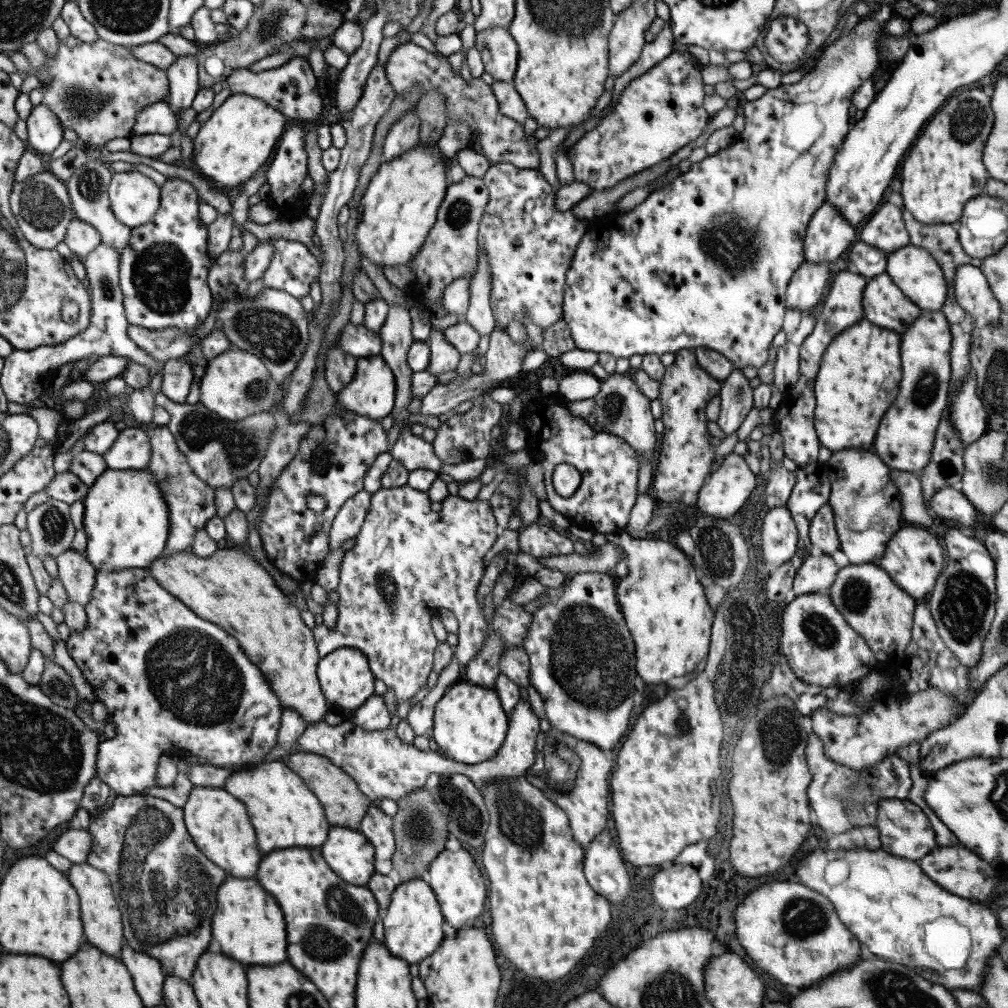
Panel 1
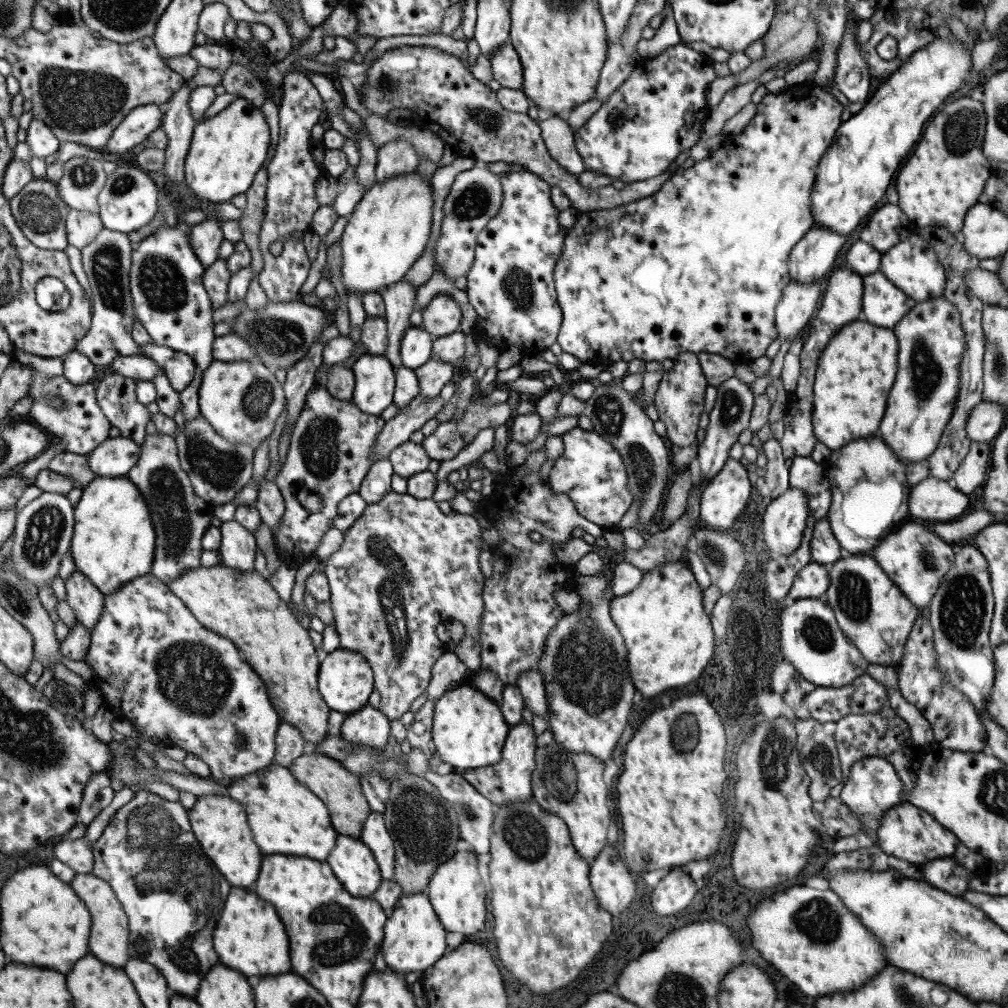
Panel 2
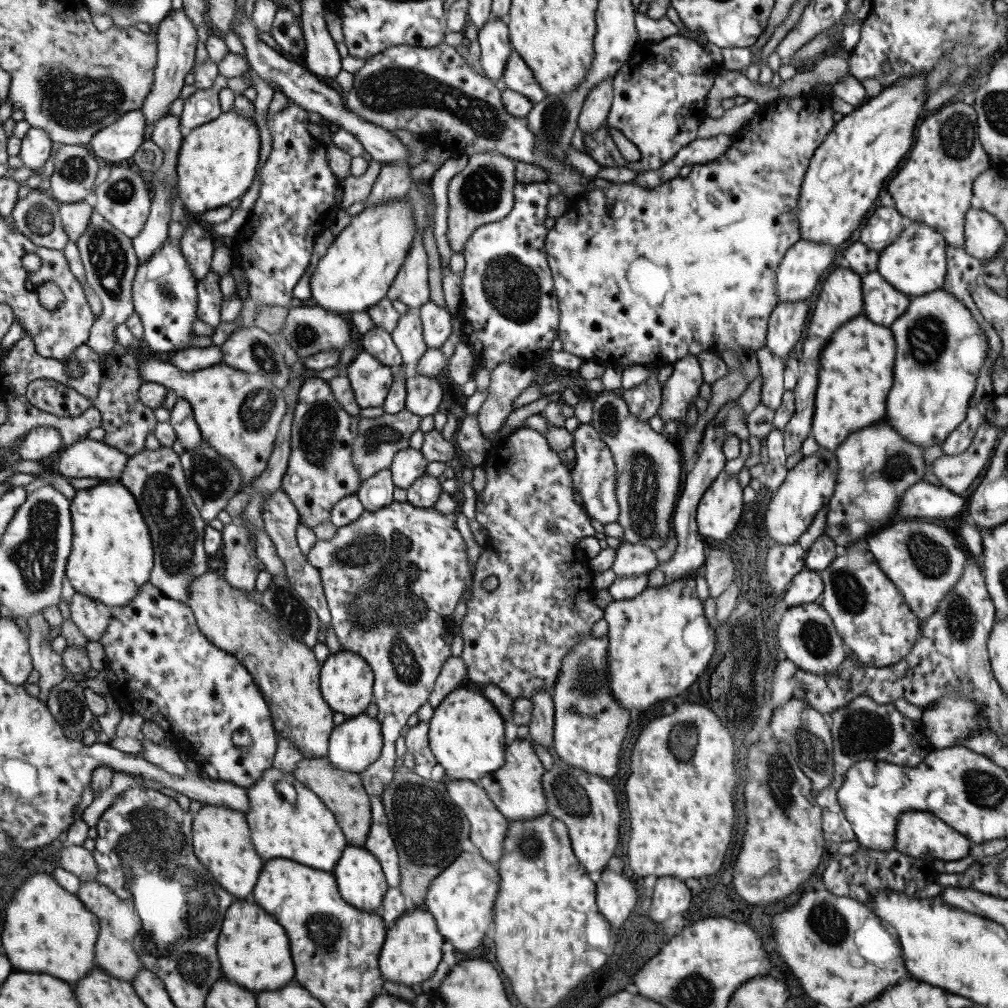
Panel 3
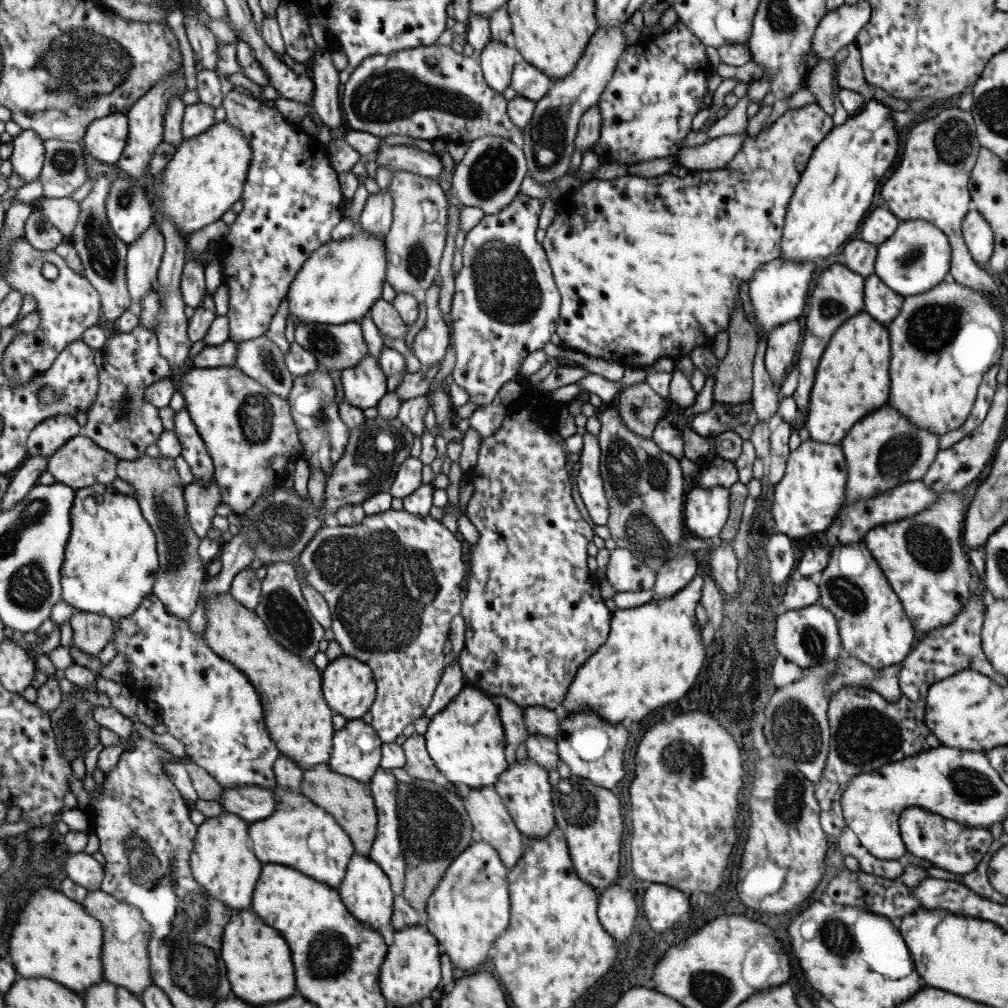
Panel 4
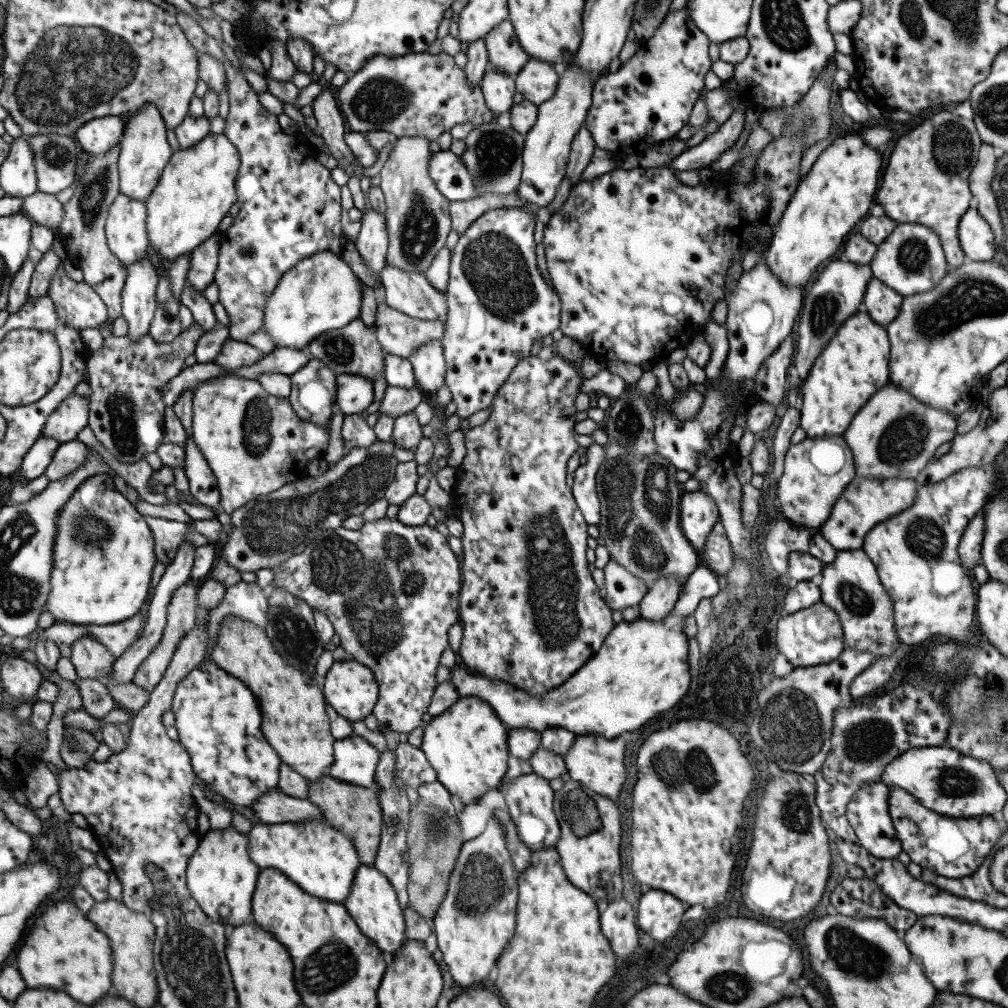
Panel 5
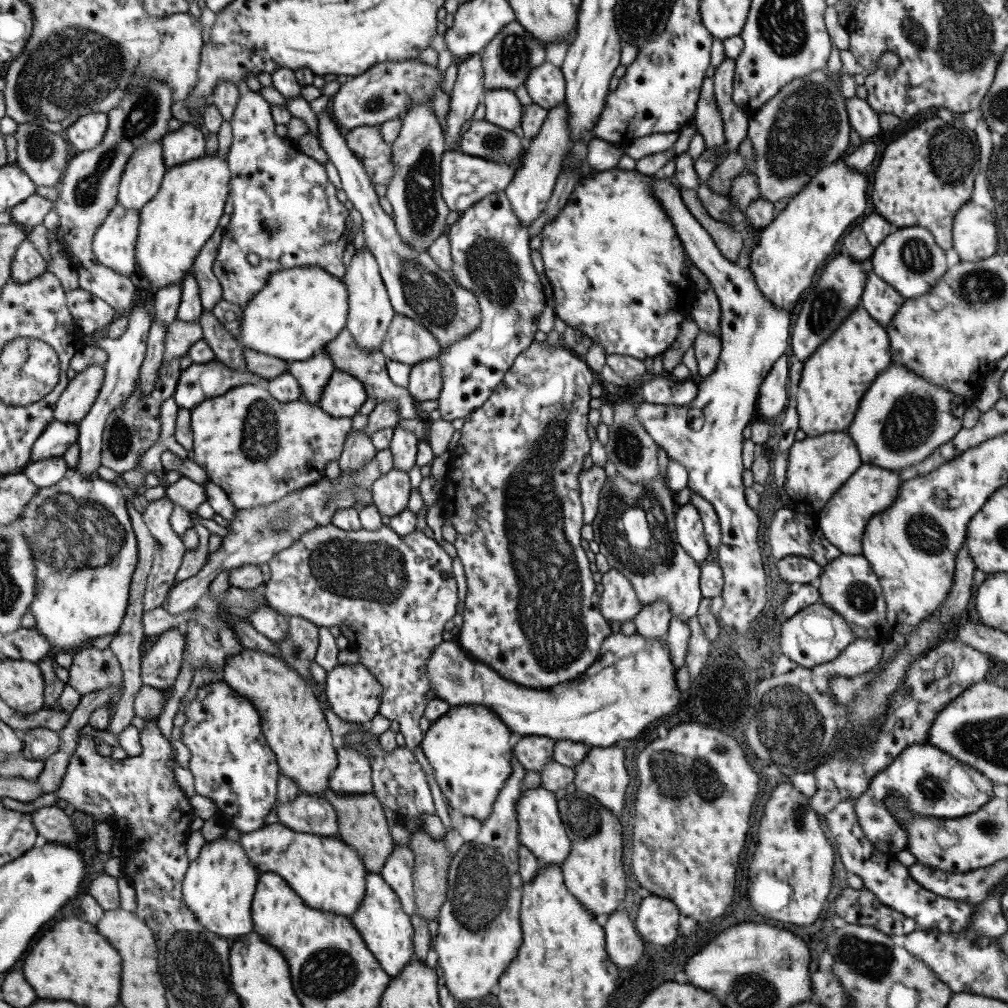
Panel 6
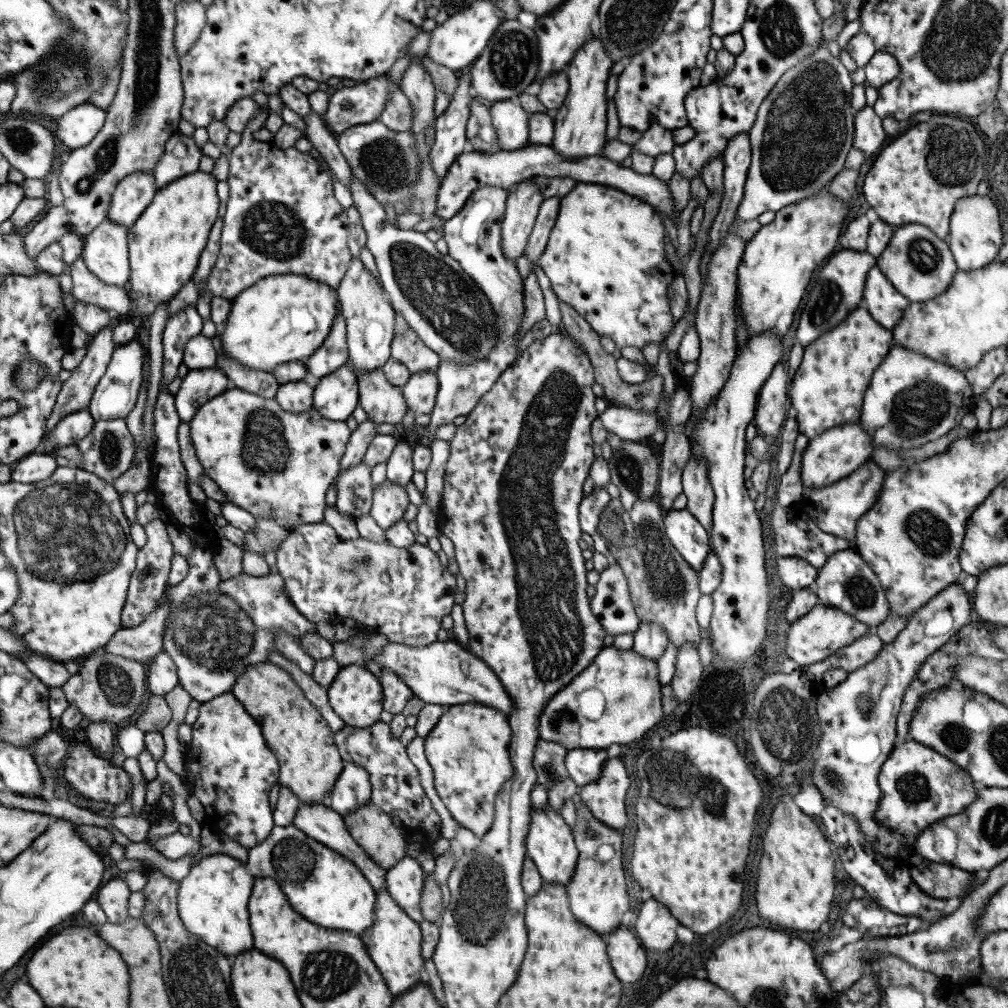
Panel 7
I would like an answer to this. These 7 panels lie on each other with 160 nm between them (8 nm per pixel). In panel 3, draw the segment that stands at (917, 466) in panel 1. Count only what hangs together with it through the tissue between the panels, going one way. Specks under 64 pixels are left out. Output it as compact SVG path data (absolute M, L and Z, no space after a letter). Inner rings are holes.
M943 288L927 294L912 296L907 310L889 326L895 340L893 386L887 394L885 422L899 436L917 446L935 446L964 419L969 399L972 398L978 370L987 360L987 341L975 317L955 296Z

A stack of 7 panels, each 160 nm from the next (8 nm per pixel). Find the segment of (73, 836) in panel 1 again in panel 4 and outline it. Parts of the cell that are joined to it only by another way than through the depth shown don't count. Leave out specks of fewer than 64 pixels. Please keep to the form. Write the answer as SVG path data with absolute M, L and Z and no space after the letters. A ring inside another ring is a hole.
M84 851L69 854L64 870L66 877L88 891L99 889L103 876L102 866Z

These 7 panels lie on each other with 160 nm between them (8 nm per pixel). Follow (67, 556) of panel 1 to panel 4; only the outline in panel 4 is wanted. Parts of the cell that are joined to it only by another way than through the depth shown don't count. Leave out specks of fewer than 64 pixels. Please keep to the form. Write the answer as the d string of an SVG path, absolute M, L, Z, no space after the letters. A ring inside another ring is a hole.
M73 610L69 626L72 631L72 642L80 651L85 654L96 656L97 653L109 642L111 639L111 624L112 621L108 616L101 616L93 613L86 613L83 611Z

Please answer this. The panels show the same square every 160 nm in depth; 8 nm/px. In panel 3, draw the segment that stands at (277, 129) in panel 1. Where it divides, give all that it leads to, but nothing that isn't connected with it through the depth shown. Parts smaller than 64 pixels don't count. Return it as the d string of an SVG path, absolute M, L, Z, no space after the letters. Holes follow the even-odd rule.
M231 111L193 128L182 138L175 166L176 196L188 216L193 214L191 220L199 221L201 213L227 205L246 192L256 173L259 140L256 124Z

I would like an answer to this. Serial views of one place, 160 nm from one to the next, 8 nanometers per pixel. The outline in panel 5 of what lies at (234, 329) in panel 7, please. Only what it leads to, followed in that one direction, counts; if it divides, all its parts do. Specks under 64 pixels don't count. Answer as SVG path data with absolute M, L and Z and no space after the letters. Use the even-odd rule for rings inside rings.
M317 251L284 272L263 309L263 329L277 347L301 351L321 333L343 328L359 317L361 286L340 254Z

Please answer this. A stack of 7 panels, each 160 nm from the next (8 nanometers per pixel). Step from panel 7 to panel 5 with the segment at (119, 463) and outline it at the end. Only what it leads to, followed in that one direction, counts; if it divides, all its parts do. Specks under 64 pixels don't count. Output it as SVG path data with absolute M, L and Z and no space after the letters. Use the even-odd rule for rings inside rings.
M193 321L168 344L155 342L148 332L142 334L136 341L132 341L127 335L110 335L102 340L101 348L88 353L86 369L89 376L86 383L91 393L88 397L87 427L92 430L94 438L119 462L127 464L137 462L163 443L162 418L165 406L161 402L160 392L164 390L168 380L180 374L185 368L185 358L193 354L197 339L202 333L199 323Z

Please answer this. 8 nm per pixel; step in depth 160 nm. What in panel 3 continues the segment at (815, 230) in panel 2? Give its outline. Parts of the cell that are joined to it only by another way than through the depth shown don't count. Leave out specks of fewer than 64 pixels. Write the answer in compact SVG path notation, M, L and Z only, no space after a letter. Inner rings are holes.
M799 239L782 256L776 272L777 303L795 303L806 300L815 290L821 274L833 260L831 245Z

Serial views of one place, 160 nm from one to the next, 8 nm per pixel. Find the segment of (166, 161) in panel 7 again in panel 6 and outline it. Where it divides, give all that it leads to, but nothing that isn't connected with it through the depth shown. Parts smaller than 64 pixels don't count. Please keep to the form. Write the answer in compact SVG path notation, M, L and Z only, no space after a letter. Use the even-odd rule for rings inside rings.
M184 123L181 128L167 133L160 140L161 160L165 170L177 164L187 164L189 160L201 158L205 151L205 137L200 132L197 124Z

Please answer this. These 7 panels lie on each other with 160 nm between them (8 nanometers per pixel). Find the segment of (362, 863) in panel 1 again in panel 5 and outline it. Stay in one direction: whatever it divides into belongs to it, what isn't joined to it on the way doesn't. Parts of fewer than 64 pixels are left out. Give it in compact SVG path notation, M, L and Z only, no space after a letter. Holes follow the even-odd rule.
M359 865L356 868L349 894L342 902L342 905L358 926L361 934L373 941L388 960L397 950L400 950L404 940L407 939L402 908L399 906L393 887L375 867Z

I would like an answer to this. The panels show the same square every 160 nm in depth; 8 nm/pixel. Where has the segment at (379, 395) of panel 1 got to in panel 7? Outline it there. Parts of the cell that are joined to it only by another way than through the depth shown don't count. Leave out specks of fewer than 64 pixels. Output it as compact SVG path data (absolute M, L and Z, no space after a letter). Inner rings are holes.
M340 365L312 383L312 408L327 420L344 421L358 404L356 381L351 369Z

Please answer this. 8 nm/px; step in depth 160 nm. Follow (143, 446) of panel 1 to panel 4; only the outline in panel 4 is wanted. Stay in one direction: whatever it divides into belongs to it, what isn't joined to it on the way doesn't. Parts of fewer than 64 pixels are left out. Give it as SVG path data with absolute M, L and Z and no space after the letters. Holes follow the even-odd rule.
M73 435L64 442L55 452L46 457L45 470L53 478L69 488L85 488L93 484L109 485L116 478L116 466L118 460L110 452L98 447L90 438L83 435Z

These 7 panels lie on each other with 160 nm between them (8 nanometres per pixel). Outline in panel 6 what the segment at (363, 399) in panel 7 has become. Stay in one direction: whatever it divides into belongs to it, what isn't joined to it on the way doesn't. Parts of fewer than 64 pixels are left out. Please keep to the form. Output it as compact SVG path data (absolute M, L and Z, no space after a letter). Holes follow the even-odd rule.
M343 327L337 336L330 340L324 347L324 352L328 354L328 357L333 363L333 367L337 371L348 373L353 378L356 378L365 389L366 398L372 398L377 403L384 402L384 400L394 400L397 403L397 412L400 418L403 420L411 420L411 418L416 418L415 410L418 407L415 400L408 393L406 388L397 386L391 382L391 379L387 375L386 370L386 358L381 354L381 351L364 351L361 350L356 342L353 340L351 333Z

